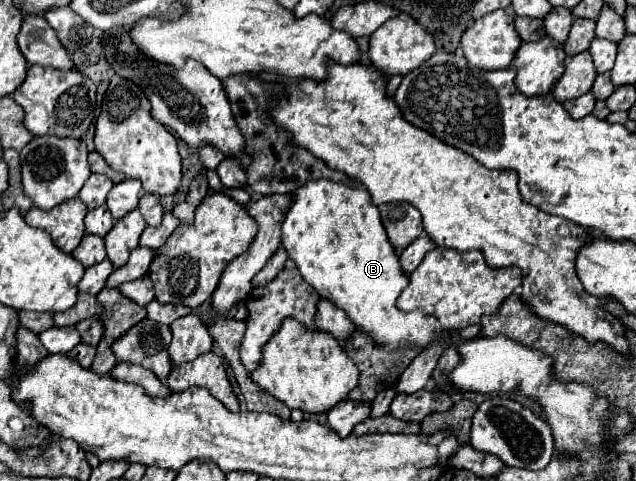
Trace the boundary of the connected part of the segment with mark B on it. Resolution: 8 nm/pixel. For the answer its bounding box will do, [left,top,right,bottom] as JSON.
[281,179,451,347]

